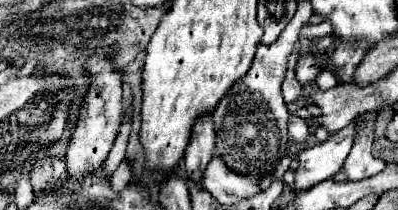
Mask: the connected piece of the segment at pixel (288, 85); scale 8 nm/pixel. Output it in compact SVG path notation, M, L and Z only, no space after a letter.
M295 49L289 56L289 64L287 68L287 72L285 75L285 80L282 84L282 95L286 104L289 104L295 100L297 100L302 91L302 85L296 79L294 69L295 64L298 60L298 50Z

